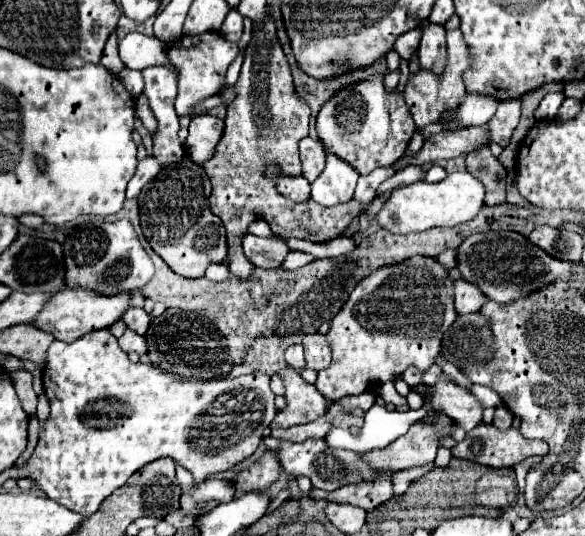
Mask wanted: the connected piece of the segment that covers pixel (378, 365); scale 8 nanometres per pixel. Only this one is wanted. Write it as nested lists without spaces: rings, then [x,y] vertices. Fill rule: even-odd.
[[[412,256],[400,264],[392,264],[372,272],[354,288],[348,302],[330,322],[330,332],[326,334],[326,338],[332,346],[332,364],[326,370],[318,372],[318,380],[314,384],[316,390],[326,400],[338,400],[342,396],[356,396],[366,392],[374,380],[394,380],[410,364],[414,364],[418,370],[426,370],[440,354],[442,334],[452,326],[456,316],[454,282],[448,280],[448,270],[444,270],[434,258]]]

